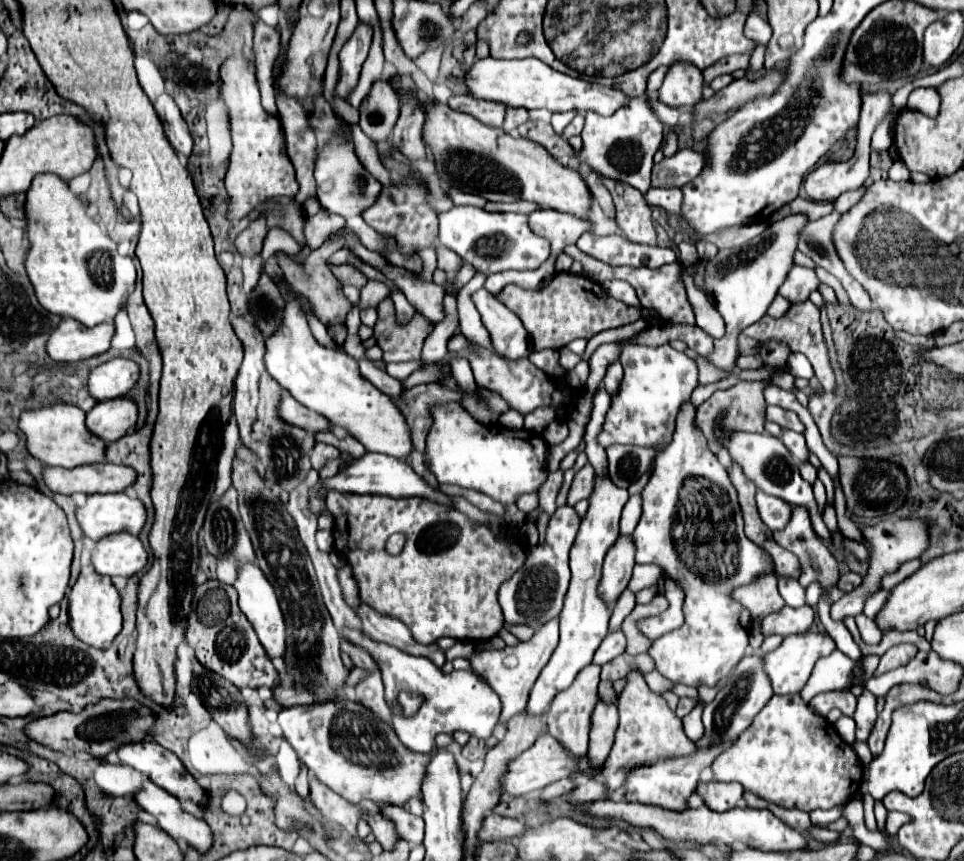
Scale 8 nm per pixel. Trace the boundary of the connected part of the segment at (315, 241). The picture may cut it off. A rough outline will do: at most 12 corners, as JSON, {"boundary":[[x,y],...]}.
{"boundary":[[324,211],[304,225],[306,245],[314,251],[344,219]]}

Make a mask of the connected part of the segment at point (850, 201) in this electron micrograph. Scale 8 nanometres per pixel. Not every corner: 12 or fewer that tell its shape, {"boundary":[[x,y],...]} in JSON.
{"boundary":[[866,187],[844,193],[834,201],[836,211],[850,211],[866,193]]}

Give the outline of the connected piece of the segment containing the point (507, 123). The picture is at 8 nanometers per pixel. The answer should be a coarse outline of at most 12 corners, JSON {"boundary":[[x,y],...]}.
{"boundary":[[508,107],[504,131],[520,127],[528,119],[526,109]]}

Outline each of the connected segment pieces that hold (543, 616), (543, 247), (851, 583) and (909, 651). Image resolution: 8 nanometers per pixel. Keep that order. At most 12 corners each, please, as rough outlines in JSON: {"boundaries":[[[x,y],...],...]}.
{"boundaries":[[[558,507],[546,543],[498,591],[510,625],[562,611],[580,517]],[[452,207],[438,245],[478,271],[532,271],[550,257],[528,215]],[[848,571],[840,575],[838,587],[854,591],[862,575]],[[910,643],[896,645],[882,655],[874,675],[908,663],[917,648]]]}

